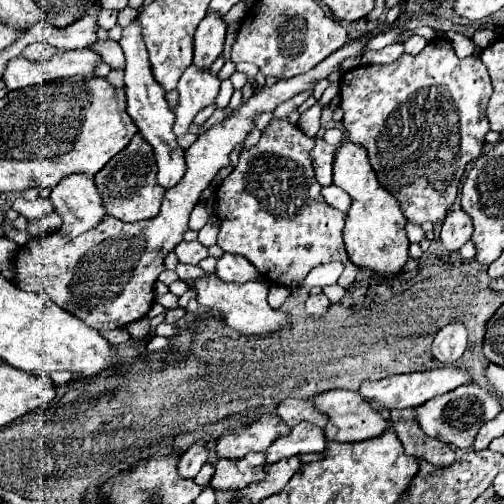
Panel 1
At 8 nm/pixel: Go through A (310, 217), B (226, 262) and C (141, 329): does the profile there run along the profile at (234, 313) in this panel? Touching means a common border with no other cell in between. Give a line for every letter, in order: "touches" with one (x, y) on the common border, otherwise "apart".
A: touches (267, 279)
B: touches (235, 282)
C: apart

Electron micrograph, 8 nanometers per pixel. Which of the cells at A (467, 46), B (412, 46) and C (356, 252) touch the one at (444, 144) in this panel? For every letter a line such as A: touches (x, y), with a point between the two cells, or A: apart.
A: touches (454, 50)
B: touches (419, 51)
C: touches (377, 177)

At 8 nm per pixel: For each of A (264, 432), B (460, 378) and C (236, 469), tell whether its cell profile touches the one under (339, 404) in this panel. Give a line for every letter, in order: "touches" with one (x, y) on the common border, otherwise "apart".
A: apart
B: touches (363, 396)
C: apart

